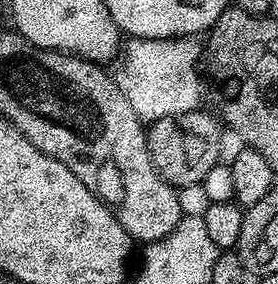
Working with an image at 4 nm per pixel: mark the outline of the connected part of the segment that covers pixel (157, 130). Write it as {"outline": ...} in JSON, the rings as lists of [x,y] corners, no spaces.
{"outline":[[[197,108],[186,112],[178,112],[177,115],[162,116],[147,127],[146,135],[148,138],[150,160],[154,164],[154,168],[157,172],[160,173],[170,185],[177,188],[201,185],[206,176],[206,172],[210,172],[210,168],[214,168],[221,161],[220,130],[222,131],[222,122],[215,113],[212,114],[207,114],[204,108]]]}

